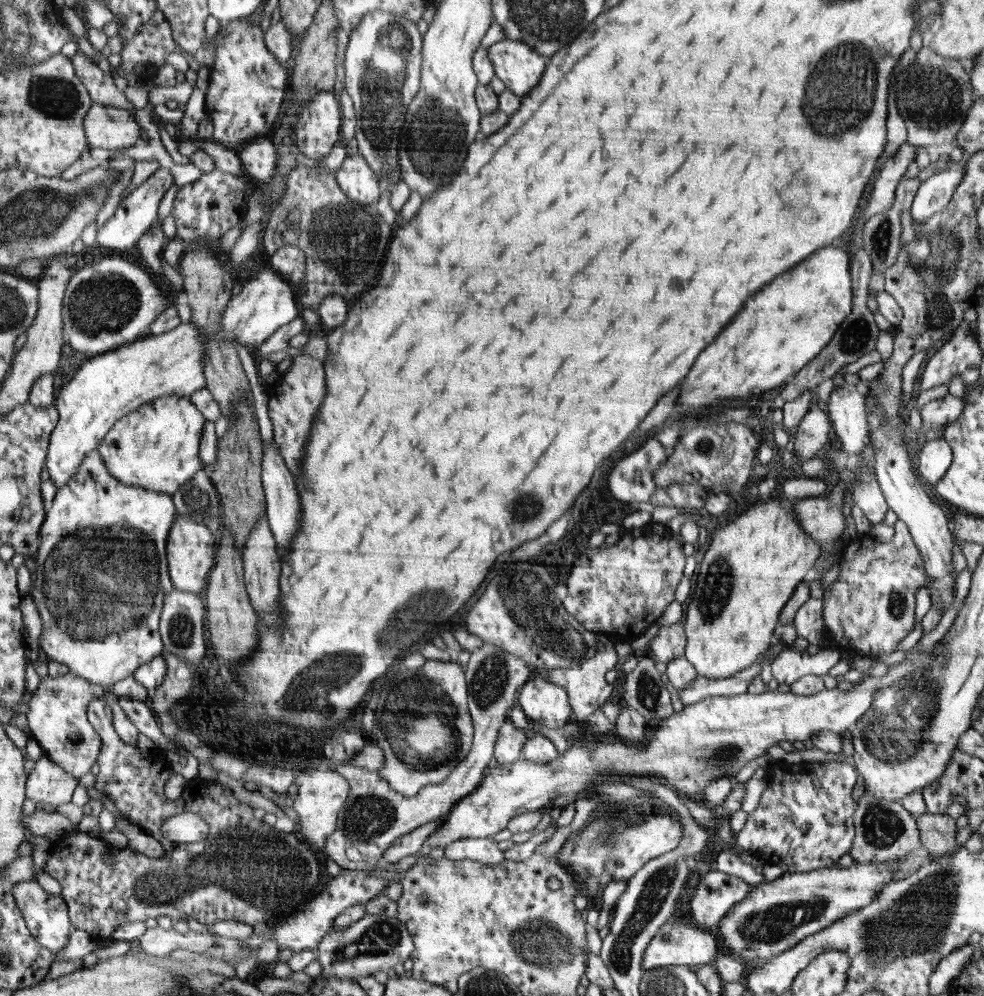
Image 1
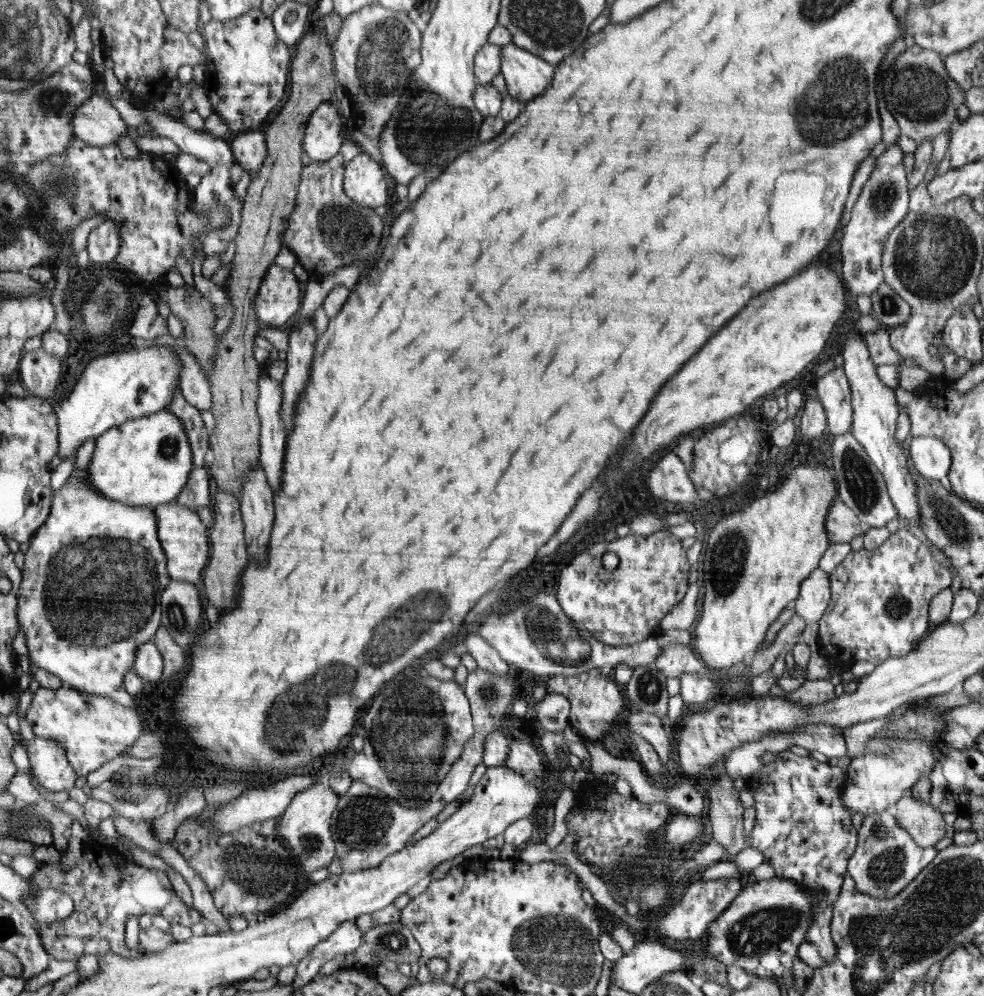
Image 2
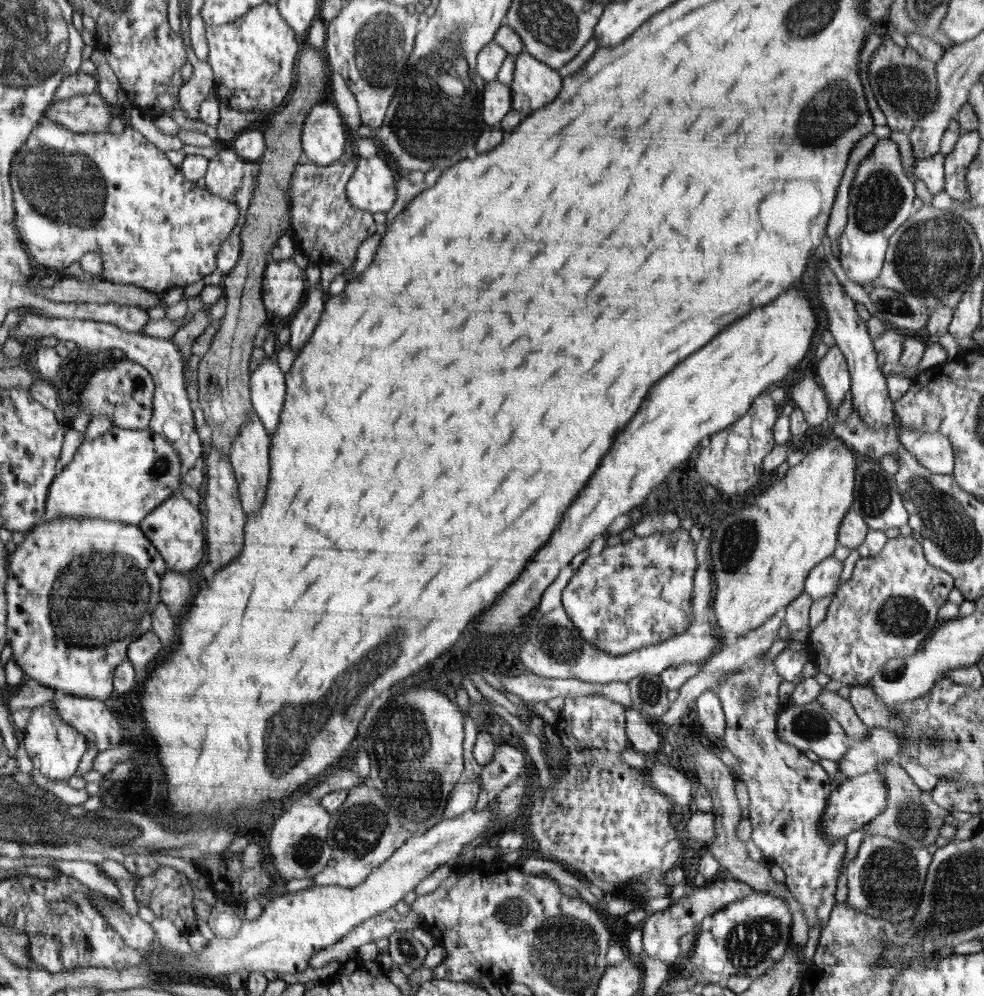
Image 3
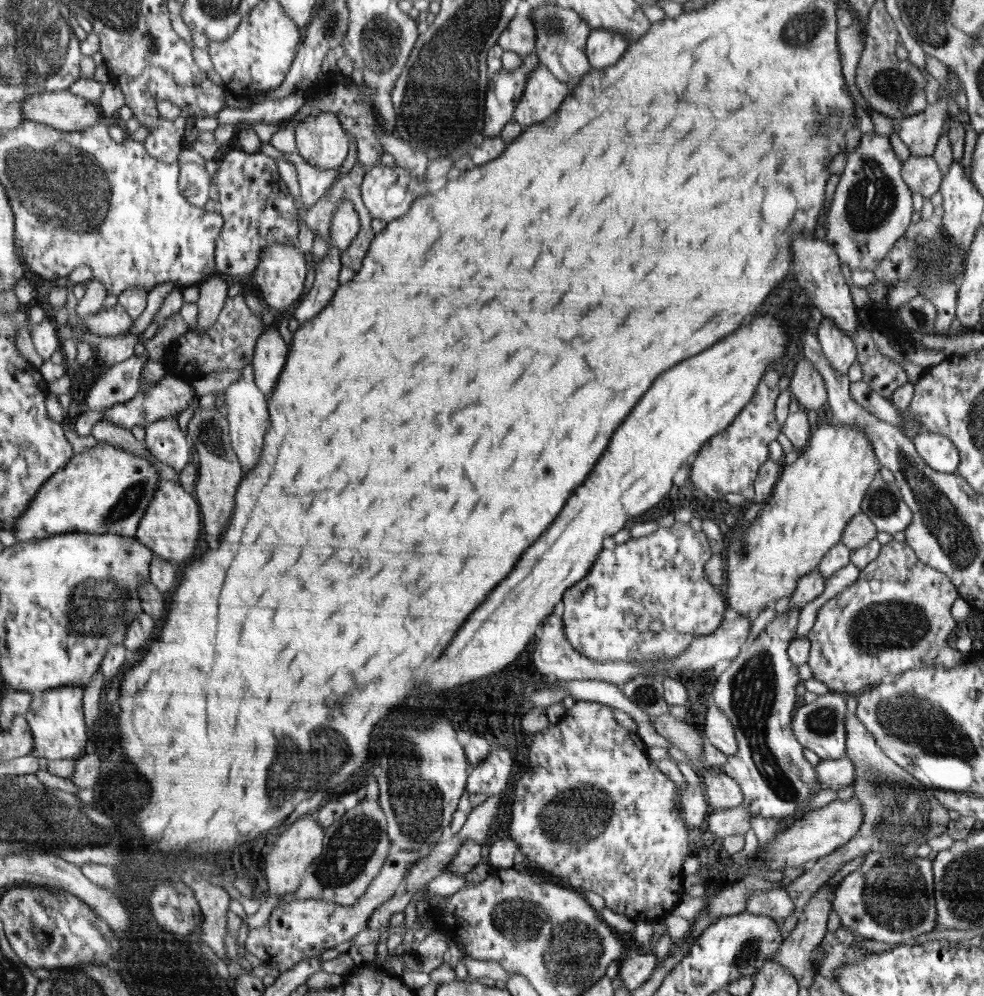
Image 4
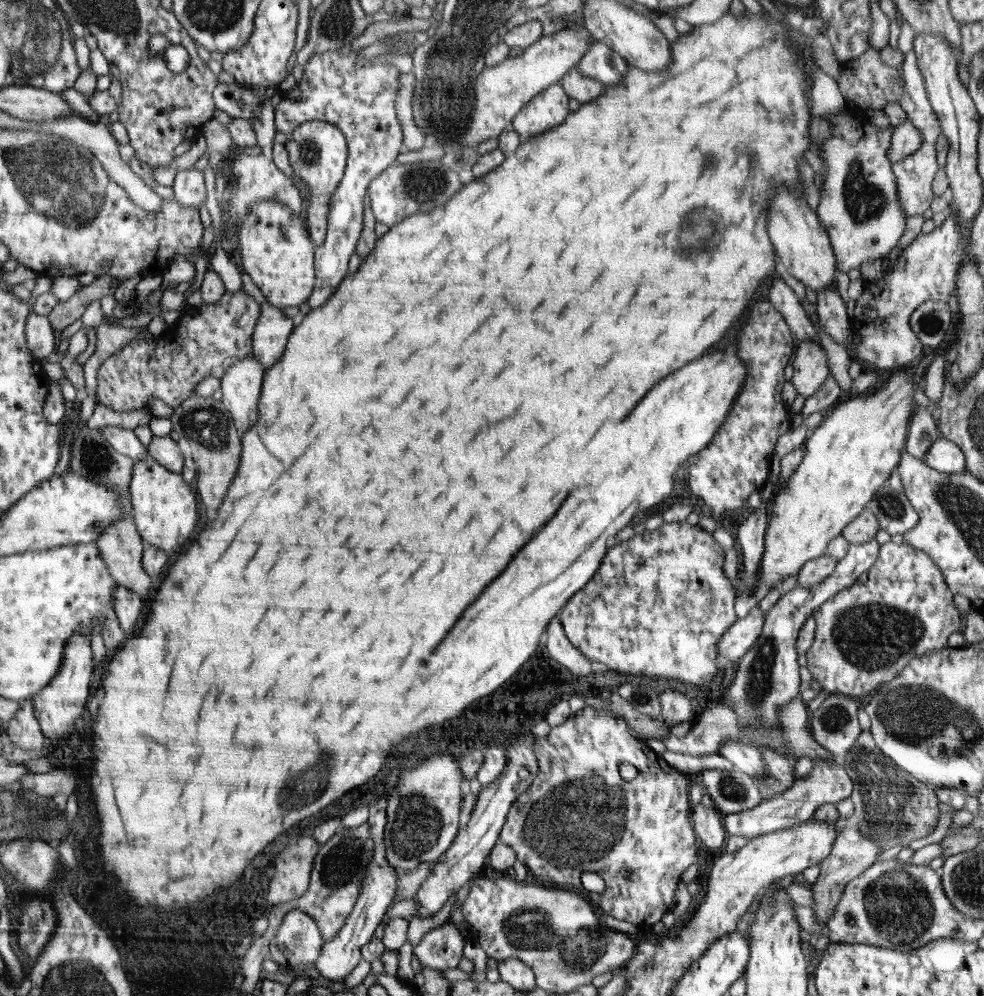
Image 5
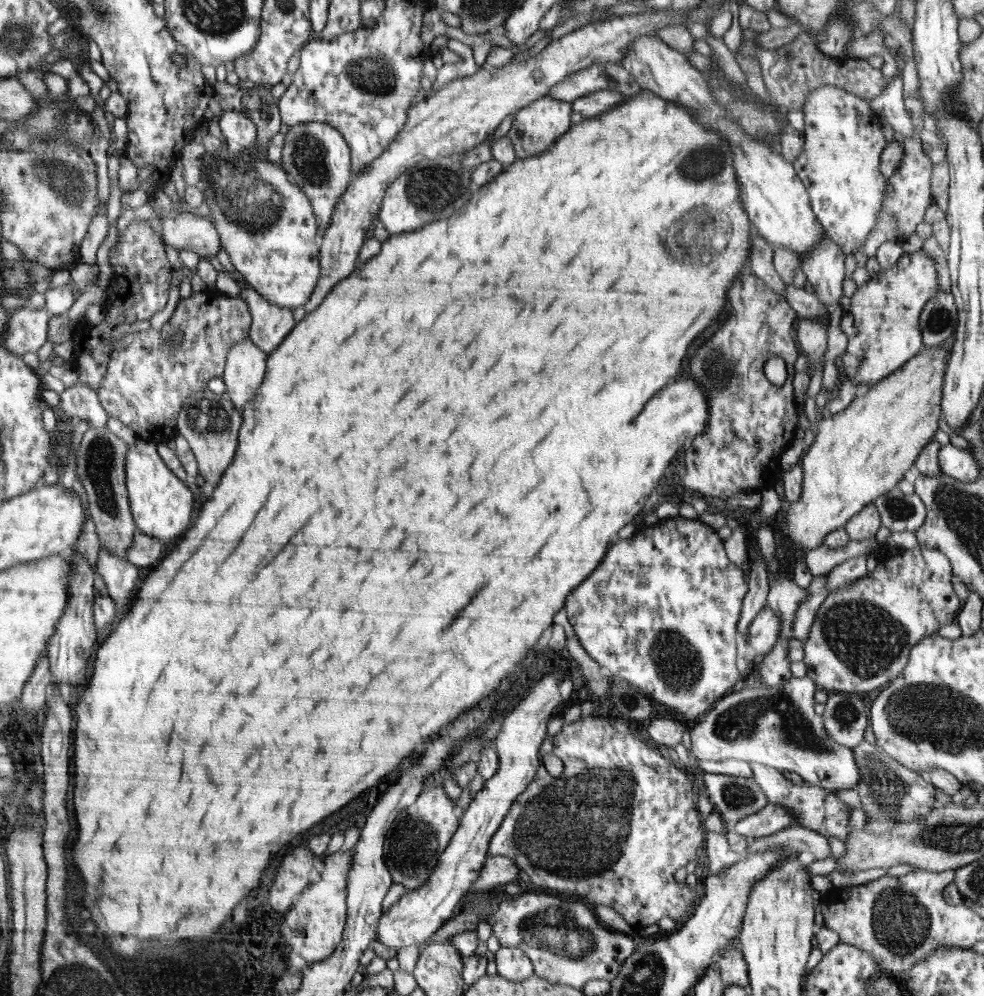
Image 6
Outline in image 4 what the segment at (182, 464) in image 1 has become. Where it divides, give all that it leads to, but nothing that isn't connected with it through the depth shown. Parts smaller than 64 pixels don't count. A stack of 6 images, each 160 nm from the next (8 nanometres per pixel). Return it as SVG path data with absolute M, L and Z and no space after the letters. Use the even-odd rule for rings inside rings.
M97 441L90 452L75 453L74 458L40 488L30 507L15 521L16 542L35 542L73 532L134 537L161 479L146 458L124 452L106 441Z

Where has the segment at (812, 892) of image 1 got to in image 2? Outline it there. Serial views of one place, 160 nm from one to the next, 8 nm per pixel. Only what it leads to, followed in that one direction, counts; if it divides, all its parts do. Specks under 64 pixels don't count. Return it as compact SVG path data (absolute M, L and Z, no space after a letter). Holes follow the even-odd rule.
M747 879L740 895L710 923L707 950L725 966L738 966L753 978L786 977L812 923L812 901L812 893L793 880Z

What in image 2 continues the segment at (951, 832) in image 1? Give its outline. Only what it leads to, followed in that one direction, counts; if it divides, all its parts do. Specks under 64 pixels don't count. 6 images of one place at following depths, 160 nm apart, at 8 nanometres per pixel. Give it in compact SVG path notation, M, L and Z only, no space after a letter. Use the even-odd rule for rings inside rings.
M910 790L905 792L894 809L894 816L902 828L910 833L914 842L930 849L946 837L946 823L942 814L931 804L916 800Z

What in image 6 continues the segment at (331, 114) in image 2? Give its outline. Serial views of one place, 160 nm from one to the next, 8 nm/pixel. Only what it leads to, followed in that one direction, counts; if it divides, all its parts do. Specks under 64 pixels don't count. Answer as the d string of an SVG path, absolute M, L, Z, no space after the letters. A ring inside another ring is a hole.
M304 123L289 127L280 164L290 180L309 196L313 212L316 213L321 226L320 234L325 234L337 202L353 179L352 150L346 146L344 134L338 132L333 125L324 123Z

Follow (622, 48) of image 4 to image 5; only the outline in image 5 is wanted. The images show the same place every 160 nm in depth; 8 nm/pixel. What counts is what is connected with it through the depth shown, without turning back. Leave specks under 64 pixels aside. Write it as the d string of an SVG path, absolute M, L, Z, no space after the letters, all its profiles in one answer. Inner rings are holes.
M592 41L577 67L586 78L598 80L605 87L618 86L626 76L627 62L613 48L600 41Z

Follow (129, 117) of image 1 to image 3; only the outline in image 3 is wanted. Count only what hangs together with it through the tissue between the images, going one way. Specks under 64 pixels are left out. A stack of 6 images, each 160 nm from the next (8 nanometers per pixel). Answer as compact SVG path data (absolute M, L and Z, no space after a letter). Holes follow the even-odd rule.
M97 92L50 104L44 116L78 133L107 132L115 117L112 107Z

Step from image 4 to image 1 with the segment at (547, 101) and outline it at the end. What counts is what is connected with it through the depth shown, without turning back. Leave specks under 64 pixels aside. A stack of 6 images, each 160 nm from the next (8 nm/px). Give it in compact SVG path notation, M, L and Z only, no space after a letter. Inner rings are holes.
M499 40L487 47L487 55L495 75L519 97L537 87L547 67L541 53L522 40Z

